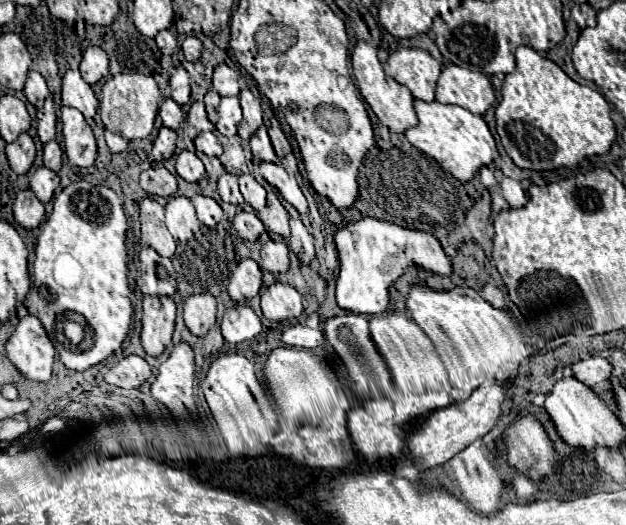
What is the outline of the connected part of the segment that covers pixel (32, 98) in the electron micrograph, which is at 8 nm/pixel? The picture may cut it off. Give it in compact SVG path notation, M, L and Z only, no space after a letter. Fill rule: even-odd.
M31 70L27 74L27 82L25 82L25 88L23 88L27 100L35 106L35 108L41 108L45 98L49 96L49 88L47 88L47 82L45 78L37 72L37 70Z

